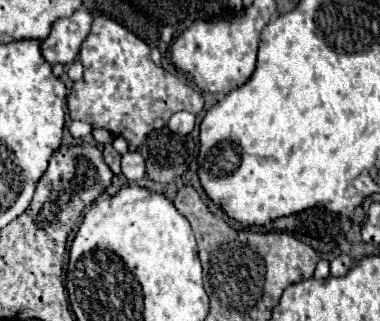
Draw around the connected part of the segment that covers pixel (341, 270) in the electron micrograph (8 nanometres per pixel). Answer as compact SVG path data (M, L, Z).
M339 254L339 256L335 256L335 258L331 260L331 274L333 274L333 276L343 276L343 274L351 268L351 264L353 264L353 260L351 260L349 254Z

